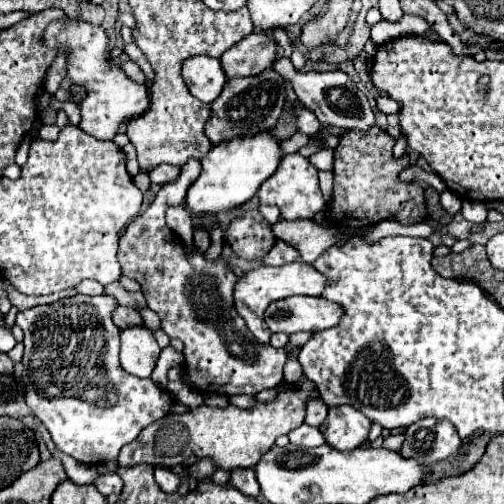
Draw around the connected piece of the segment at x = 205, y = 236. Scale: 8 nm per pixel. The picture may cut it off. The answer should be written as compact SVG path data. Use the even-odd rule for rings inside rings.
M194 228L194 244L204 252L210 246L210 232L204 228Z

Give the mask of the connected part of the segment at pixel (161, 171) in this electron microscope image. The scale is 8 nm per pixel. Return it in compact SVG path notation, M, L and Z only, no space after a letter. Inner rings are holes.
M158 164L150 170L146 170L146 174L150 176L150 182L154 182L154 184L168 184L168 182L174 182L178 178L180 168L170 166L170 164Z

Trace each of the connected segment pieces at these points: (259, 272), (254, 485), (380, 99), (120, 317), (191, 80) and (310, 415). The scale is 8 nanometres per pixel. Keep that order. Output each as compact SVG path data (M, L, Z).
M300 260L280 266L280 268L272 268L272 266L262 266L256 268L252 272L248 272L244 278L240 278L236 282L234 288L234 304L238 308L238 314L246 320L250 332L262 342L262 344L270 344L270 336L272 332L266 328L264 324L264 310L270 302L278 300L278 298L288 298L294 294L310 294L310 296L320 296L322 290L326 286L326 276L322 276L318 270L314 270L310 264L304 264Z
M236 468L232 474L232 480L230 484L234 488L238 488L240 492L244 492L246 496L252 496L256 498L260 494L260 488L258 488L258 480L254 476L254 468Z
M381 94L376 98L377 108L380 108L385 115L390 114L398 114L400 112L400 108L402 108L402 104L400 102L396 102L396 100L392 100L388 95Z
M116 306L114 312L112 312L112 322L124 330L124 328L130 328L130 326L140 326L142 324L142 318L140 314L134 310L134 308L126 308L126 306Z
M192 56L186 60L182 76L190 94L194 94L204 104L212 104L222 94L228 80L220 60L210 56Z
M310 402L310 408L306 412L306 424L320 428L320 424L326 420L328 414L328 406L324 402Z

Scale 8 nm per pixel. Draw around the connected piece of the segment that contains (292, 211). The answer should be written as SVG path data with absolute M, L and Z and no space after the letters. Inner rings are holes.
M288 154L284 156L282 164L278 166L278 172L262 184L258 190L260 204L274 204L280 208L280 216L284 220L296 220L296 218L314 218L320 210L326 208L326 200L322 196L322 190L318 186L318 170L308 162L308 158L302 158L300 154Z

